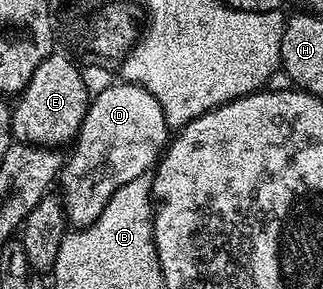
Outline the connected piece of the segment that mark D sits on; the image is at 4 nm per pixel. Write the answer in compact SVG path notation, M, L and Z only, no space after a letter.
M115 82L109 88L91 97L88 113L76 136L72 156L64 161L64 169L58 177L58 188L64 202L64 215L68 217L69 225L76 228L89 228L106 210L106 202L126 182L134 182L134 178L145 175L159 161L166 145L170 140L170 129L162 114L162 106L158 106L158 98L150 94L141 84Z

